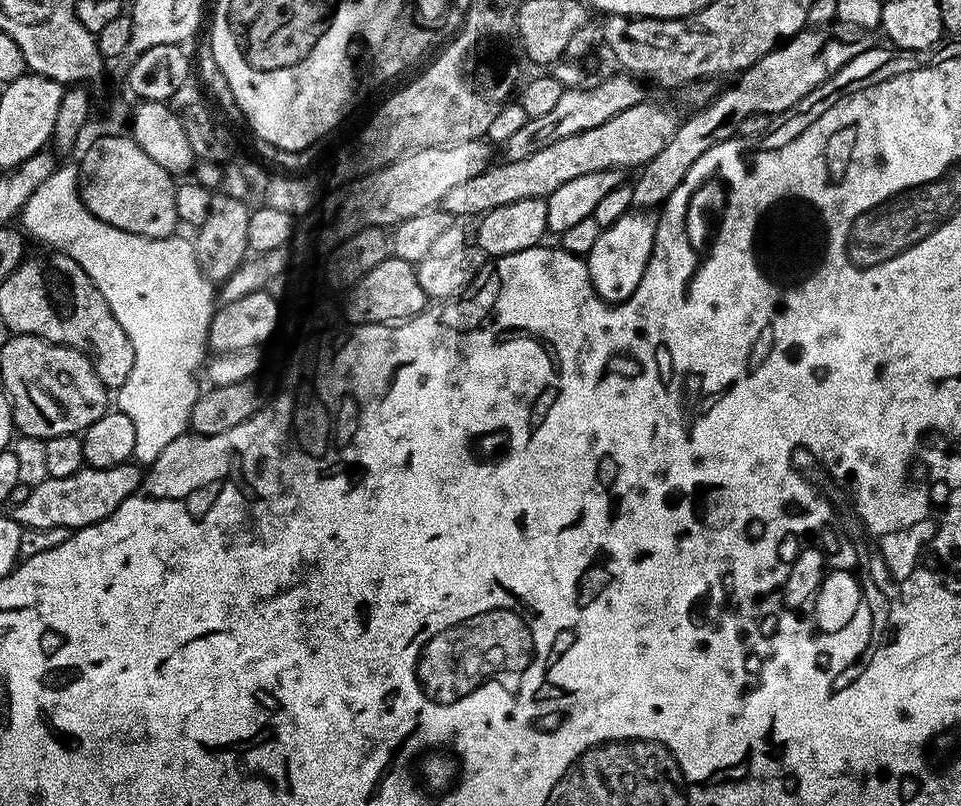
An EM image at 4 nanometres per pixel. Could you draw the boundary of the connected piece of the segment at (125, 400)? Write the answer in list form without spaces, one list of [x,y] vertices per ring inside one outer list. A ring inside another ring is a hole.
[[[75,163],[53,167],[50,178],[30,194],[24,209],[18,217],[24,223],[23,231],[29,237],[37,236],[45,240],[55,251],[67,254],[71,260],[78,262],[82,270],[98,286],[102,298],[110,306],[114,318],[126,330],[134,346],[134,370],[121,388],[115,389],[114,404],[130,422],[134,422],[135,463],[151,466],[174,438],[185,435],[192,423],[192,407],[198,395],[196,388],[196,371],[201,371],[205,363],[208,346],[208,327],[214,311],[214,284],[204,277],[198,266],[196,250],[191,239],[183,240],[180,234],[151,240],[138,234],[130,234],[94,218],[80,197],[78,187],[78,168]]]

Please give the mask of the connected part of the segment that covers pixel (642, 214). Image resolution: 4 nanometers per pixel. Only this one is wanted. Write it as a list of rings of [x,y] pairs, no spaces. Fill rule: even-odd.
[[[648,210],[627,212],[618,222],[600,230],[598,242],[589,250],[586,263],[594,290],[607,304],[620,304],[638,290],[638,282],[642,282],[642,274],[650,262],[655,233],[656,216]]]

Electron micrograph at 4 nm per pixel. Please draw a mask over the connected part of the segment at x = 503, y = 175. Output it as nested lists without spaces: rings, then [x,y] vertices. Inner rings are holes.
[[[645,102],[638,106],[630,106],[630,110],[622,110],[622,114],[614,114],[602,126],[594,126],[594,130],[582,130],[582,134],[570,134],[570,138],[558,138],[558,142],[550,142],[550,146],[542,146],[542,150],[534,150],[534,154],[526,154],[526,158],[517,160],[505,159],[504,164],[493,163],[482,174],[474,174],[474,178],[459,183],[440,200],[439,207],[454,218],[473,216],[479,218],[485,212],[498,206],[506,206],[510,202],[522,202],[522,198],[547,198],[558,190],[558,186],[570,182],[573,178],[582,178],[582,174],[594,174],[598,170],[639,169],[674,134],[678,123],[668,108],[660,104]]]

